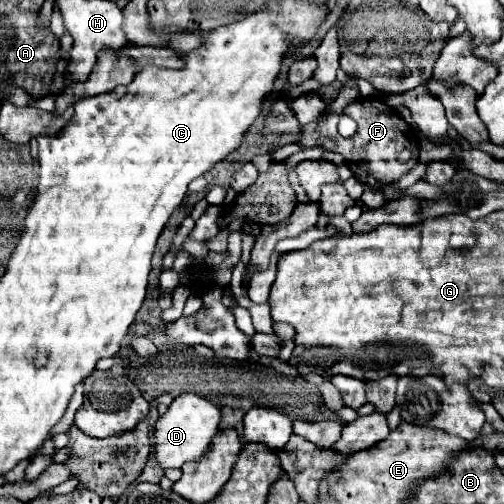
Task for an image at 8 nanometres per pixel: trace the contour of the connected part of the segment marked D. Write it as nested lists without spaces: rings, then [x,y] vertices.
[[[181,394],[173,400],[163,416],[155,422],[155,458],[161,468],[181,468],[189,460],[199,460],[209,448],[215,432],[219,430],[221,410],[207,398],[197,394]]]

